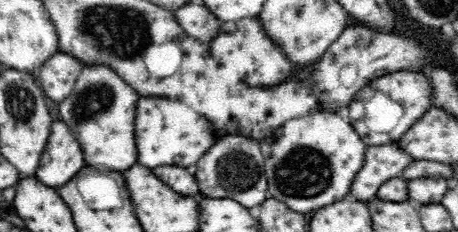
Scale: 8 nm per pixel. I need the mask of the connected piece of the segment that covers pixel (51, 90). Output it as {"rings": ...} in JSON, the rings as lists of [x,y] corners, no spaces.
{"rings":[[[58,52],[47,59],[39,71],[39,81],[44,95],[53,101],[63,101],[74,88],[83,64],[71,55]]]}

